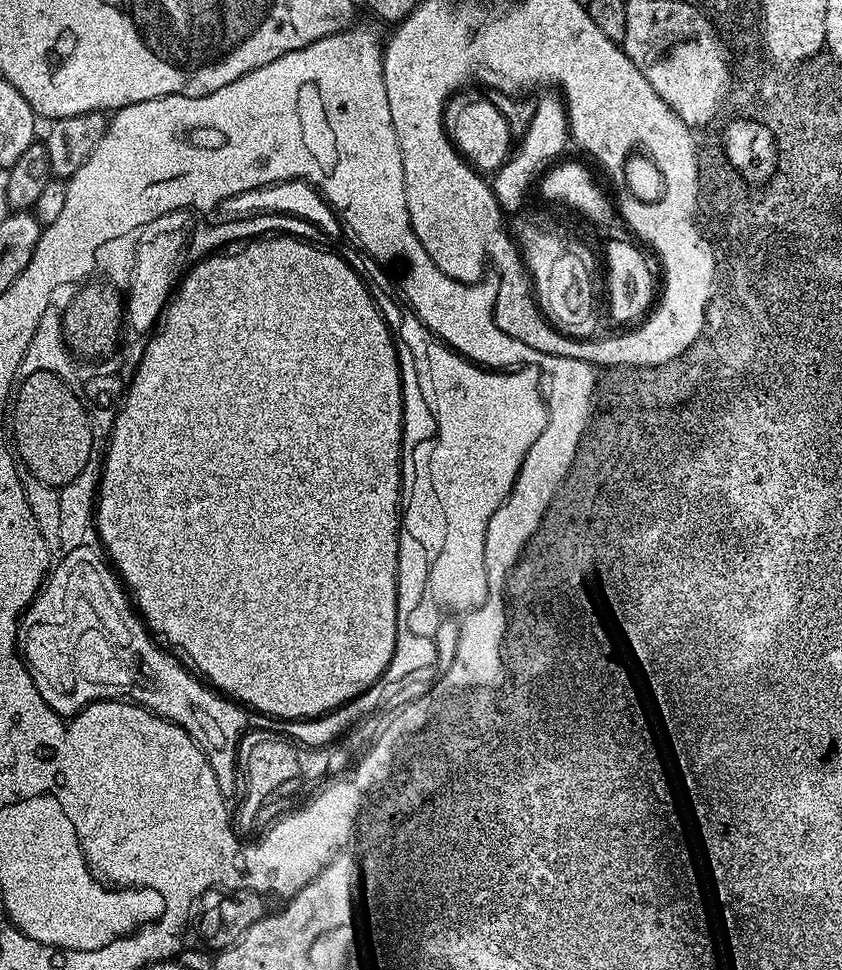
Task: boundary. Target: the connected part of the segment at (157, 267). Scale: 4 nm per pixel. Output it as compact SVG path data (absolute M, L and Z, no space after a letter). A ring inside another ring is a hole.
M185 210L154 218L154 222L139 229L140 245L136 248L132 281L129 279L126 284L124 320L127 327L129 324L136 332L151 333L157 327L178 281L185 275L186 270L192 267L190 258L196 261L203 260L200 252L207 256L204 248L215 249L219 245L219 234L204 220L207 219L201 218L191 210ZM172 248L176 250L172 252Z

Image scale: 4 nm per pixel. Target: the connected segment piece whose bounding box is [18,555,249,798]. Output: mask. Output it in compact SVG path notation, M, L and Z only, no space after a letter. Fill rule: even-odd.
M75 555L65 561L60 572L54 568L52 571L56 576L48 573L51 583L48 584L47 591L36 593L18 621L18 652L32 673L38 694L42 694L44 701L65 718L75 716L97 700L123 698L147 708L149 712L184 729L206 754L223 796L232 798L235 792L237 795L238 753L240 741L249 727L249 713L239 703L217 694L211 687L201 683L175 655L167 656L156 649L157 641L150 635L137 609L130 603L129 593L122 587L108 560L102 562L96 556Z

